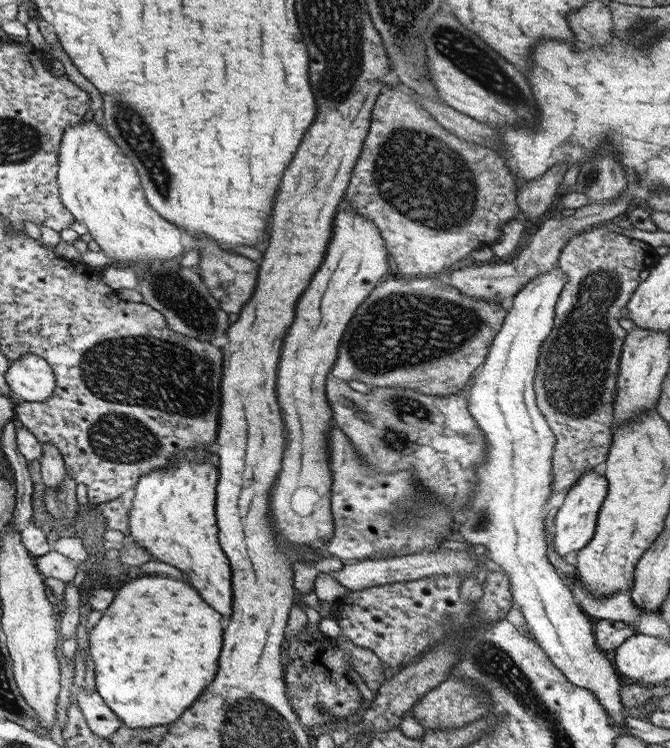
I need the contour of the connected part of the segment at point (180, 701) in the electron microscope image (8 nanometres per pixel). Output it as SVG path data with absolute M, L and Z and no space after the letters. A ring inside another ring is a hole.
M142 576L119 590L114 602L89 633L90 658L94 662L98 694L122 720L124 727L170 726L190 708L190 702L210 686L218 672L218 656L222 652L222 616L210 608L190 584L172 577Z

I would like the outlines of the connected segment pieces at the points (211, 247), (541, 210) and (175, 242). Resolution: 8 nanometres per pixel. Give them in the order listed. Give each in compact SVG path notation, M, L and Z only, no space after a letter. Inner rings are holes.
M192 235L192 242L194 242L192 249L198 250L202 255L197 269L204 285L208 286L210 294L218 300L219 308L224 313L233 318L238 316L256 290L259 262L252 261L246 256L238 256L238 254L234 254L230 250L222 249L210 237Z
M554 166L540 180L534 179L519 184L517 204L523 219L534 220L548 212L548 208L552 206L558 194L564 174L566 174L566 166Z
M82 120L80 124L68 126L60 142L58 164L57 182L62 204L77 222L88 228L92 240L113 261L114 266L126 266L127 262L133 262L137 266L149 261L168 263L177 257L184 257L186 250L180 244L180 228L160 216L156 209L146 202L136 167L108 136L106 128L103 129L94 120Z

